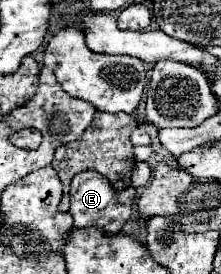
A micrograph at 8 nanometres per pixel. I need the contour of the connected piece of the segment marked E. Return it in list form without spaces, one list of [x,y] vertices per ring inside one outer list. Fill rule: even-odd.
[[[80,173],[72,179],[70,189],[70,213],[74,217],[74,227],[90,227],[96,225],[108,233],[120,231],[124,223],[132,217],[132,205],[136,199],[136,189],[128,187],[126,191],[114,191],[108,179],[96,173]]]

